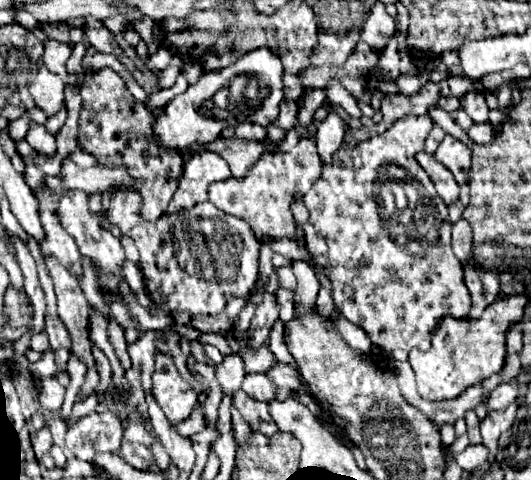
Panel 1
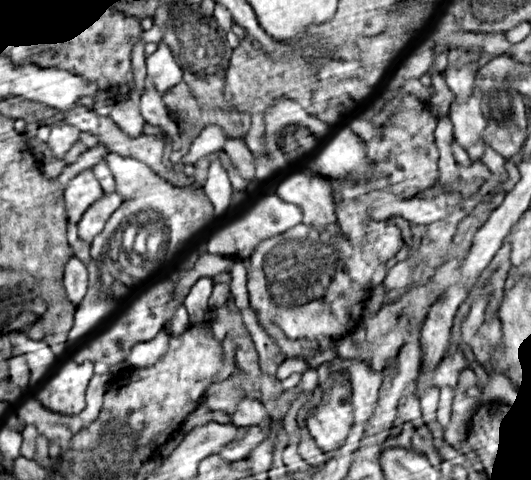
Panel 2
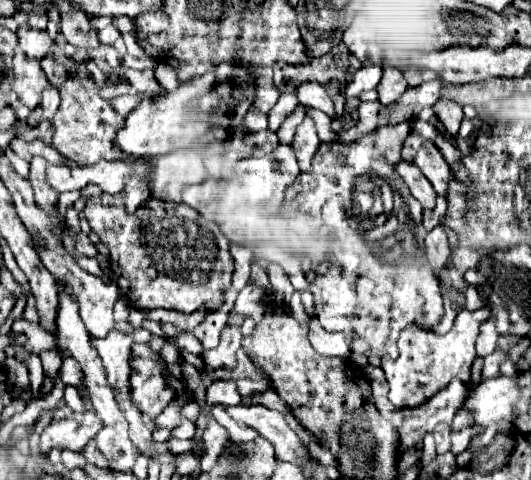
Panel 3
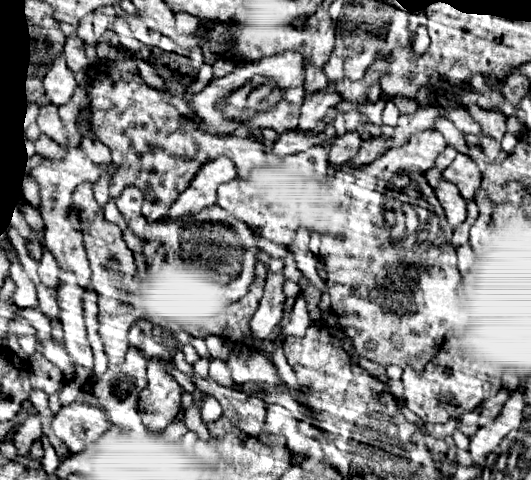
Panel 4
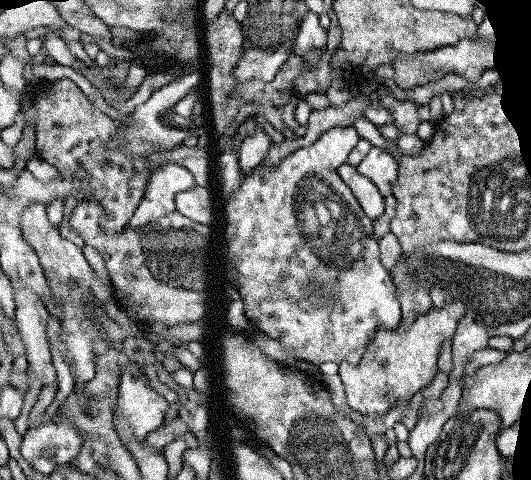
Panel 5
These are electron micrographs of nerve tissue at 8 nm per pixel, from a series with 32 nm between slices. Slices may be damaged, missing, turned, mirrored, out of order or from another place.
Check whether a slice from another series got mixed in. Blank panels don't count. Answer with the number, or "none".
none

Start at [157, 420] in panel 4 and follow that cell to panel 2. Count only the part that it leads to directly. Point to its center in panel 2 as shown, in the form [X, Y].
[329, 426]

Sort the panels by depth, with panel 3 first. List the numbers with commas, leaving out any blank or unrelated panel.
3, 2, 1, 5, 4

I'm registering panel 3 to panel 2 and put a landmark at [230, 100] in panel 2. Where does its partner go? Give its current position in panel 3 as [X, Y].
[294, 58]

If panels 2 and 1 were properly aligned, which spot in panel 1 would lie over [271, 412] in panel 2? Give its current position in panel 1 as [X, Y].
[234, 385]

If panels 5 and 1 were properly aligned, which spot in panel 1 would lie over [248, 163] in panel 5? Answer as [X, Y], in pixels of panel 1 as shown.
[326, 149]

